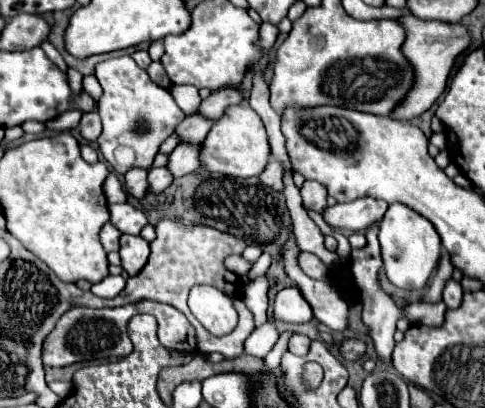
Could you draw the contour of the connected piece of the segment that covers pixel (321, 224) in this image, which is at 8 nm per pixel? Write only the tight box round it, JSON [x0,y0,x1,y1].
[304,207,335,235]

